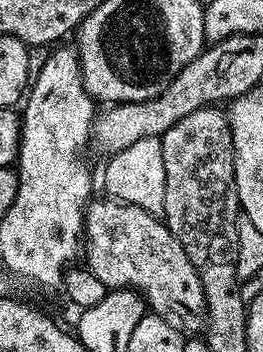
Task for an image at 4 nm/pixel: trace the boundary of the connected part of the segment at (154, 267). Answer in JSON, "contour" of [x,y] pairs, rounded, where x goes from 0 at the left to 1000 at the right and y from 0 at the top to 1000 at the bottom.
{"contour":[[[430,563],[384,565],[346,565],[319,605],[323,759],[395,801],[407,824],[510,821],[582,895],[624,903],[677,943],[764,946],[783,903],[776,824],[700,699],[669,688],[627,631],[563,597]]]}

